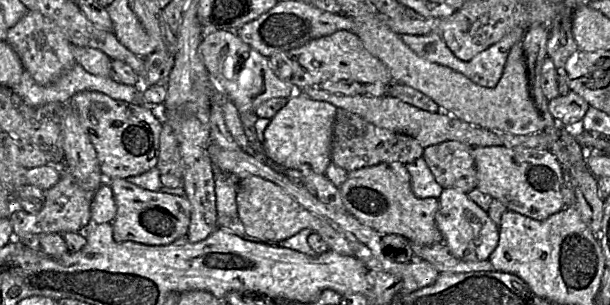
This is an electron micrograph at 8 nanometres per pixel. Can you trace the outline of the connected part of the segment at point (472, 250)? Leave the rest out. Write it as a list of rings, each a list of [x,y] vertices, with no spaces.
[[[455,188],[443,189],[438,202],[435,222],[450,253],[463,261],[488,260],[498,244],[499,230],[487,212],[474,203],[467,194]]]

